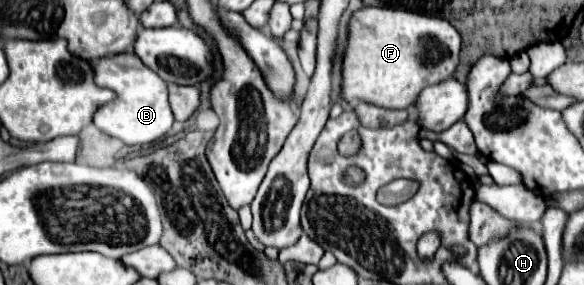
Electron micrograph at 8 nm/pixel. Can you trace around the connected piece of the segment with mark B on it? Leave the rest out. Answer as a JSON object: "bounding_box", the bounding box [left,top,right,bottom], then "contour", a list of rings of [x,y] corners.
{"bounding_box":[94,52,174,146],"contour":[[[124,52],[118,56],[106,56],[98,64],[94,64],[96,84],[102,88],[110,88],[118,94],[114,102],[108,102],[94,114],[94,126],[100,128],[104,134],[122,140],[128,146],[142,146],[154,144],[156,140],[164,138],[172,124],[174,114],[168,102],[168,84],[154,74],[134,52]]]}

